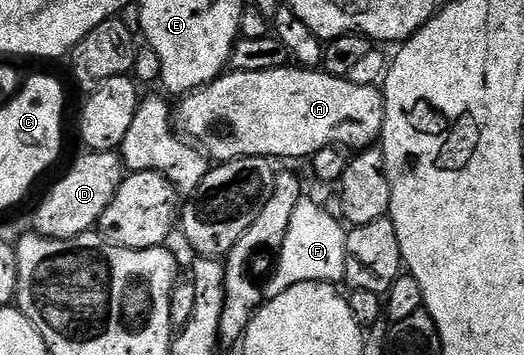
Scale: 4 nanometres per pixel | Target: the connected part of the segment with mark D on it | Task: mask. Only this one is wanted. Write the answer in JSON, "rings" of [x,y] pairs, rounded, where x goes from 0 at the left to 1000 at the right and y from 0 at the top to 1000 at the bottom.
{"rings":[[[210,423],[158,428],[135,468],[135,482],[92,541],[67,592],[65,656],[88,670],[132,676],[183,645],[223,530],[239,499],[233,442]]]}

